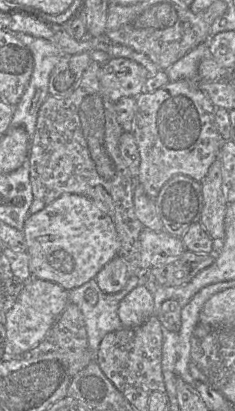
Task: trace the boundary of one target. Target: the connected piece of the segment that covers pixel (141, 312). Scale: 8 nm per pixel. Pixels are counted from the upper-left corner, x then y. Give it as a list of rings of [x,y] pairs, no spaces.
[[[138,285],[120,302],[118,316],[126,328],[138,327],[155,315],[155,303],[151,292]]]

